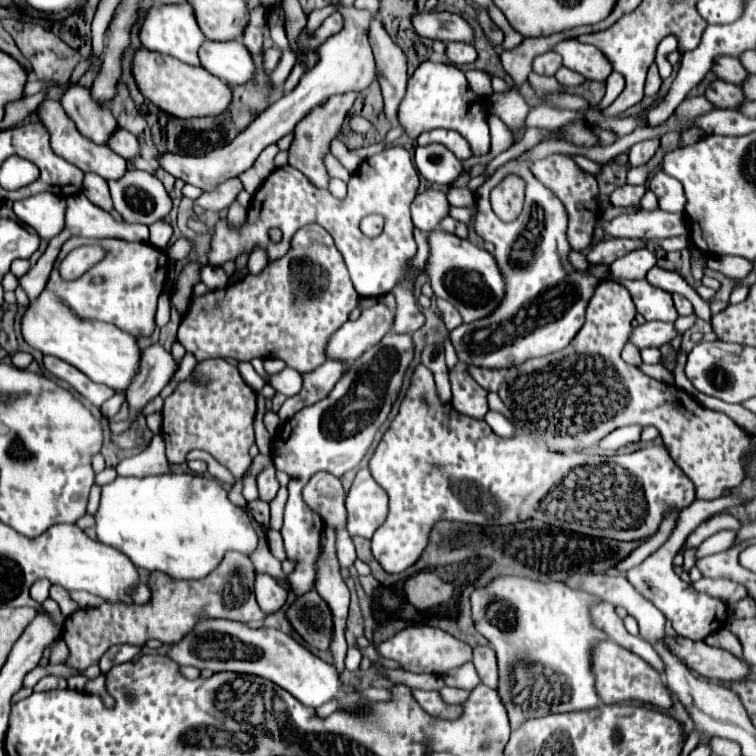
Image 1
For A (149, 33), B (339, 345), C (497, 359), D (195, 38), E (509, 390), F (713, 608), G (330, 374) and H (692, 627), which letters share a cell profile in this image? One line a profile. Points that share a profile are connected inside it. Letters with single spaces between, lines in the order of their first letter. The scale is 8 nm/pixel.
A D
B
C
E
F H
G

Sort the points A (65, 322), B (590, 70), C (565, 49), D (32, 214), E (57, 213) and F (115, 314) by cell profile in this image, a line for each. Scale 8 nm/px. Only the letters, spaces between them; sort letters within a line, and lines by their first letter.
A
B C
D E
F

